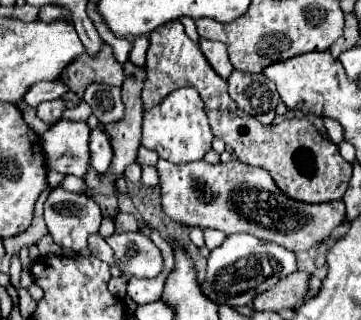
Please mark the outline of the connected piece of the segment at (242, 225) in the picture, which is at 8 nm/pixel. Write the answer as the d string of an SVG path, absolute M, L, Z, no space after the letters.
M160 159L156 163L158 175L160 175L160 203L162 211L178 223L184 223L186 227L200 227L200 229L218 229L226 235L232 233L250 233L258 239L272 241L288 251L306 251L314 245L318 245L322 239L326 239L334 227L342 223L344 215L344 201L330 201L330 203L318 203L318 205L306 205L294 199L288 199L272 181L270 173L260 167L244 165L240 161L228 161L210 165L206 161L194 161L184 165L166 163Z

